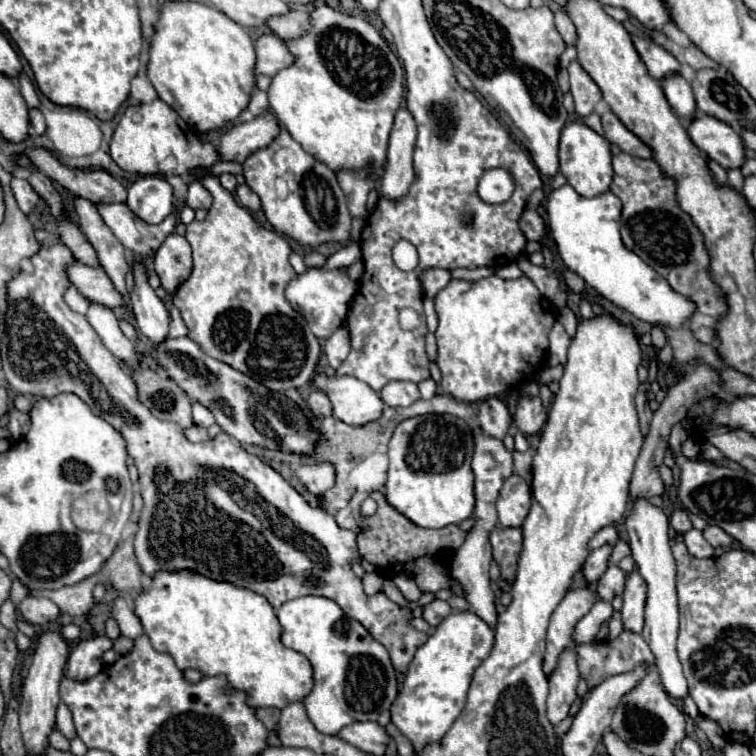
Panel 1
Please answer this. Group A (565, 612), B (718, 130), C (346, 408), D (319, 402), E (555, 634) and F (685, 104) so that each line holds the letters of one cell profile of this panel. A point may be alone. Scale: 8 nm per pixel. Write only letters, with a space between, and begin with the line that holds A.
A E
B
C
D
F

